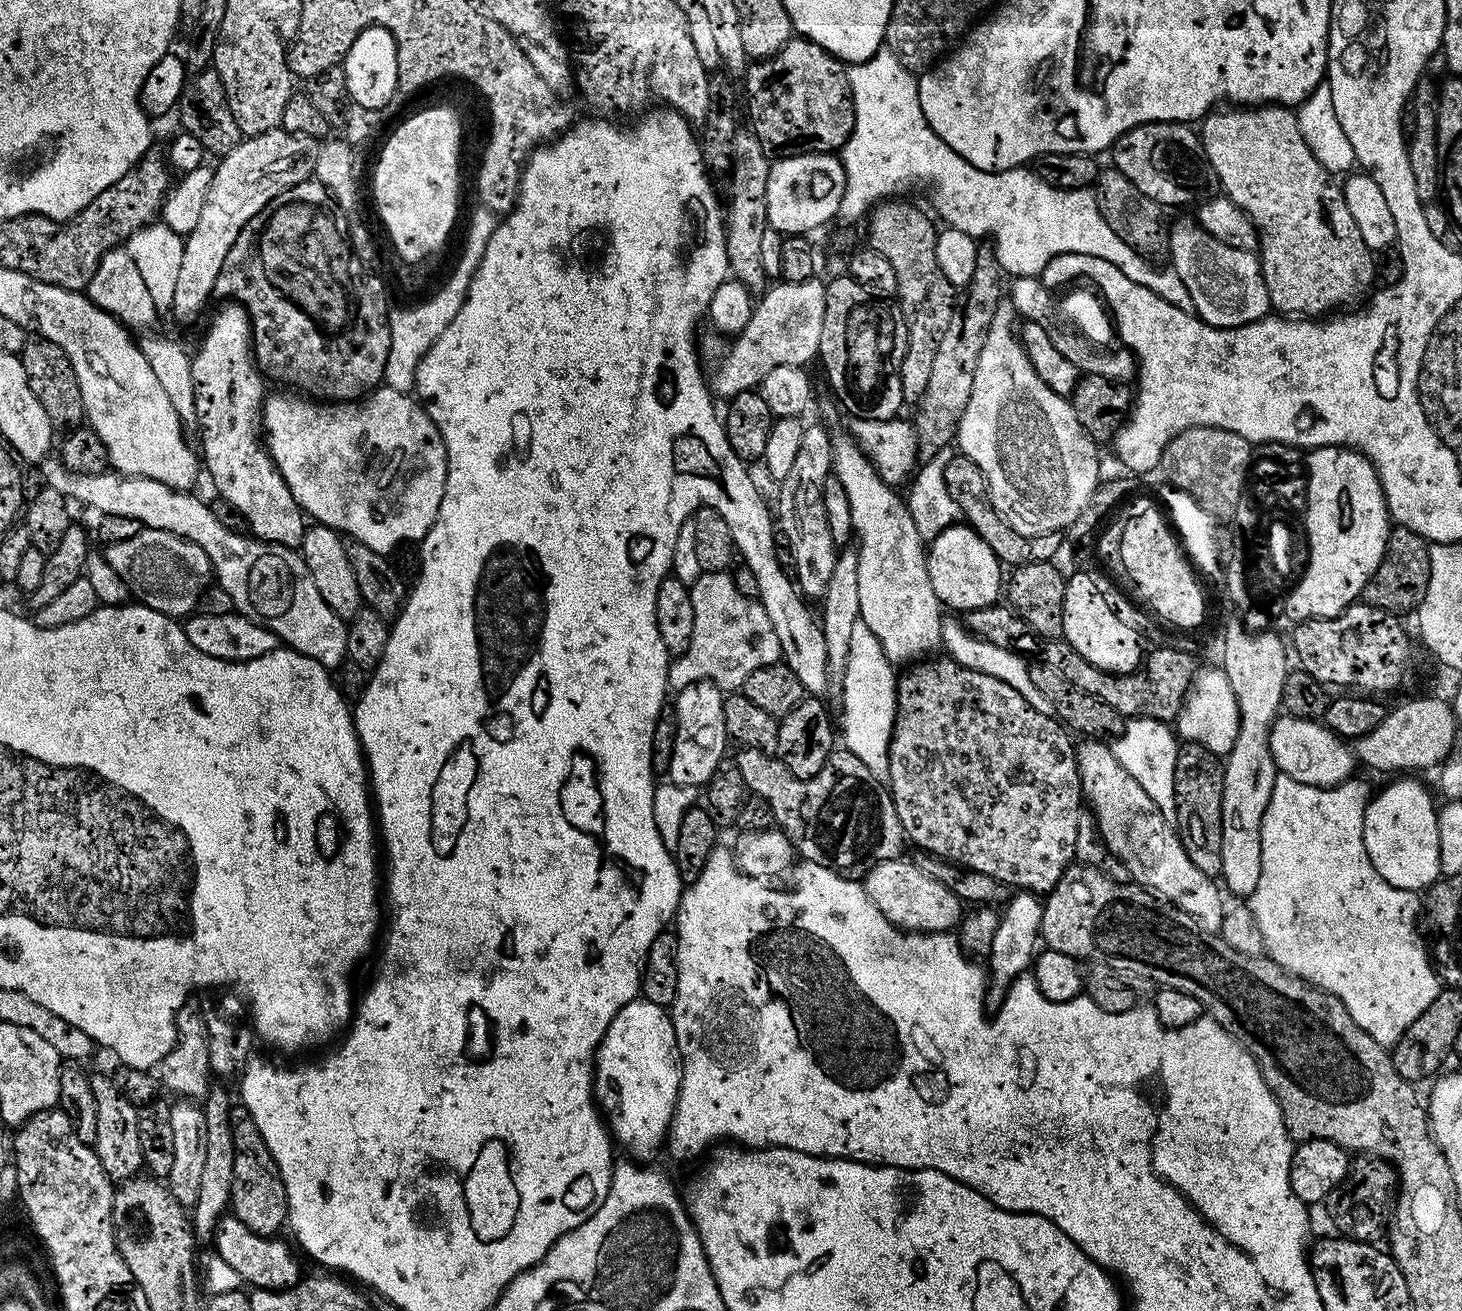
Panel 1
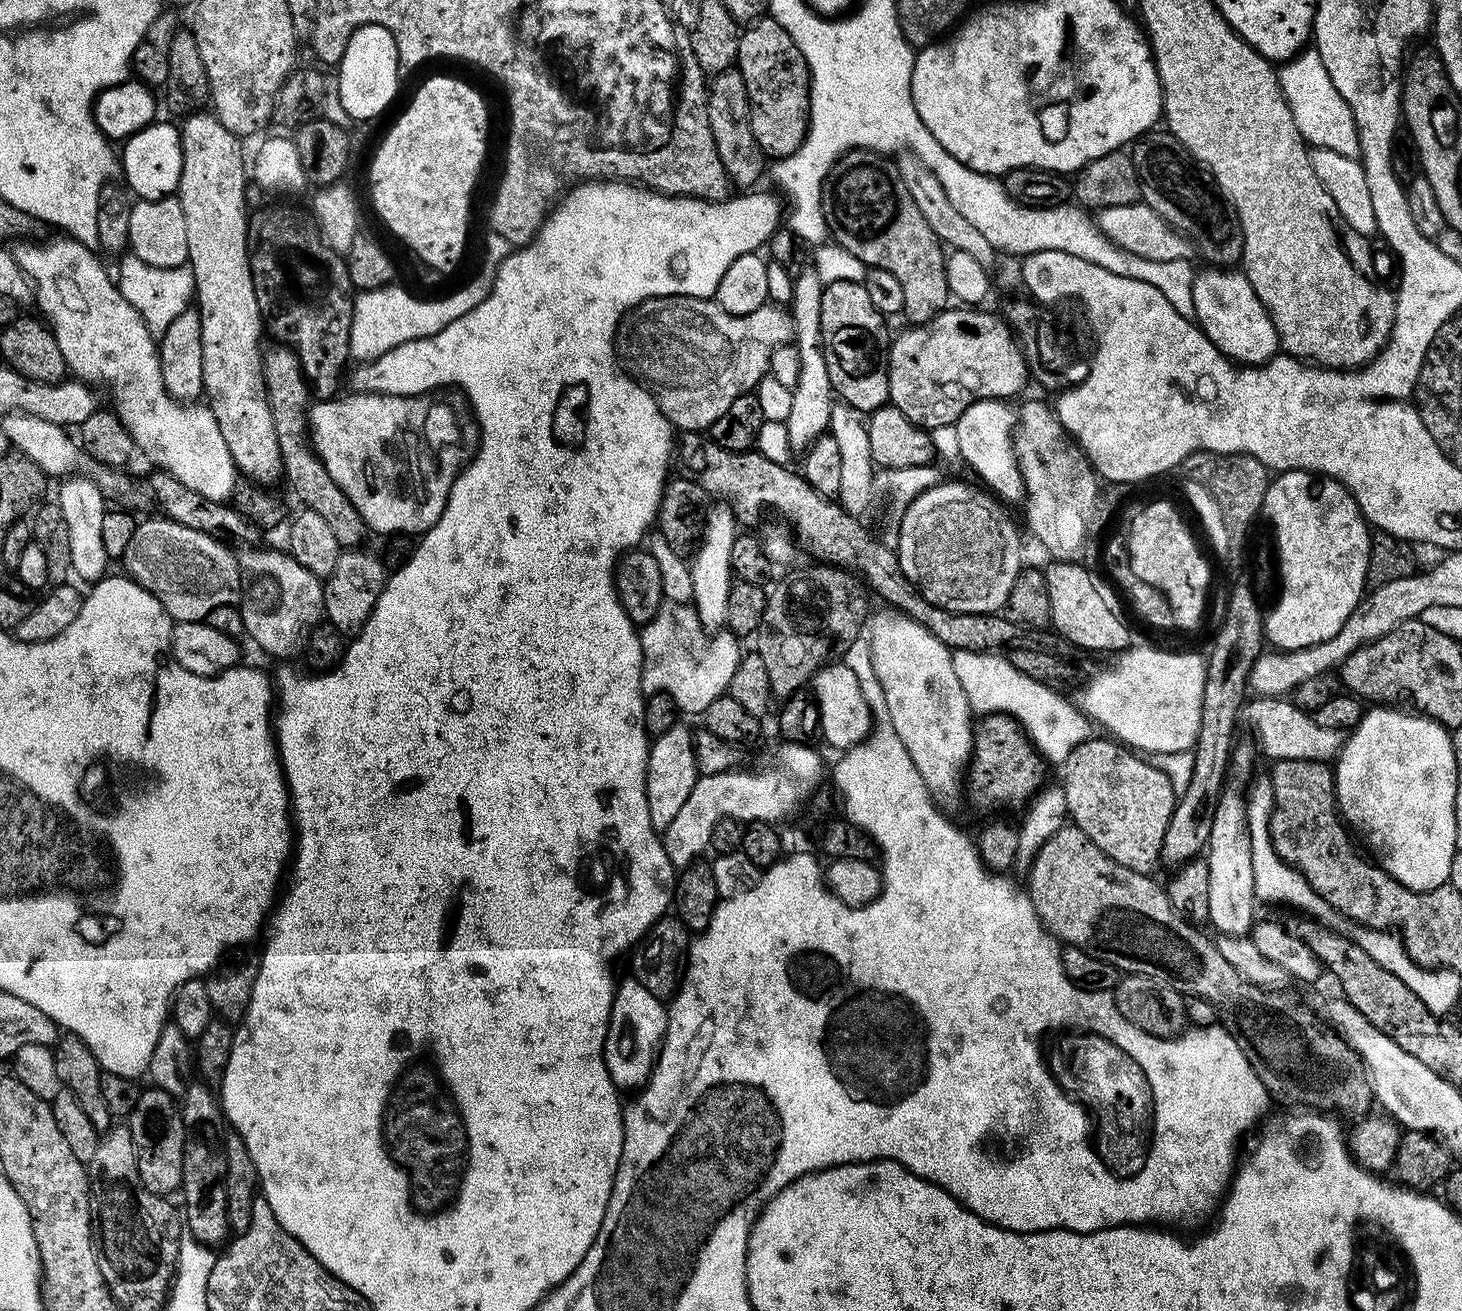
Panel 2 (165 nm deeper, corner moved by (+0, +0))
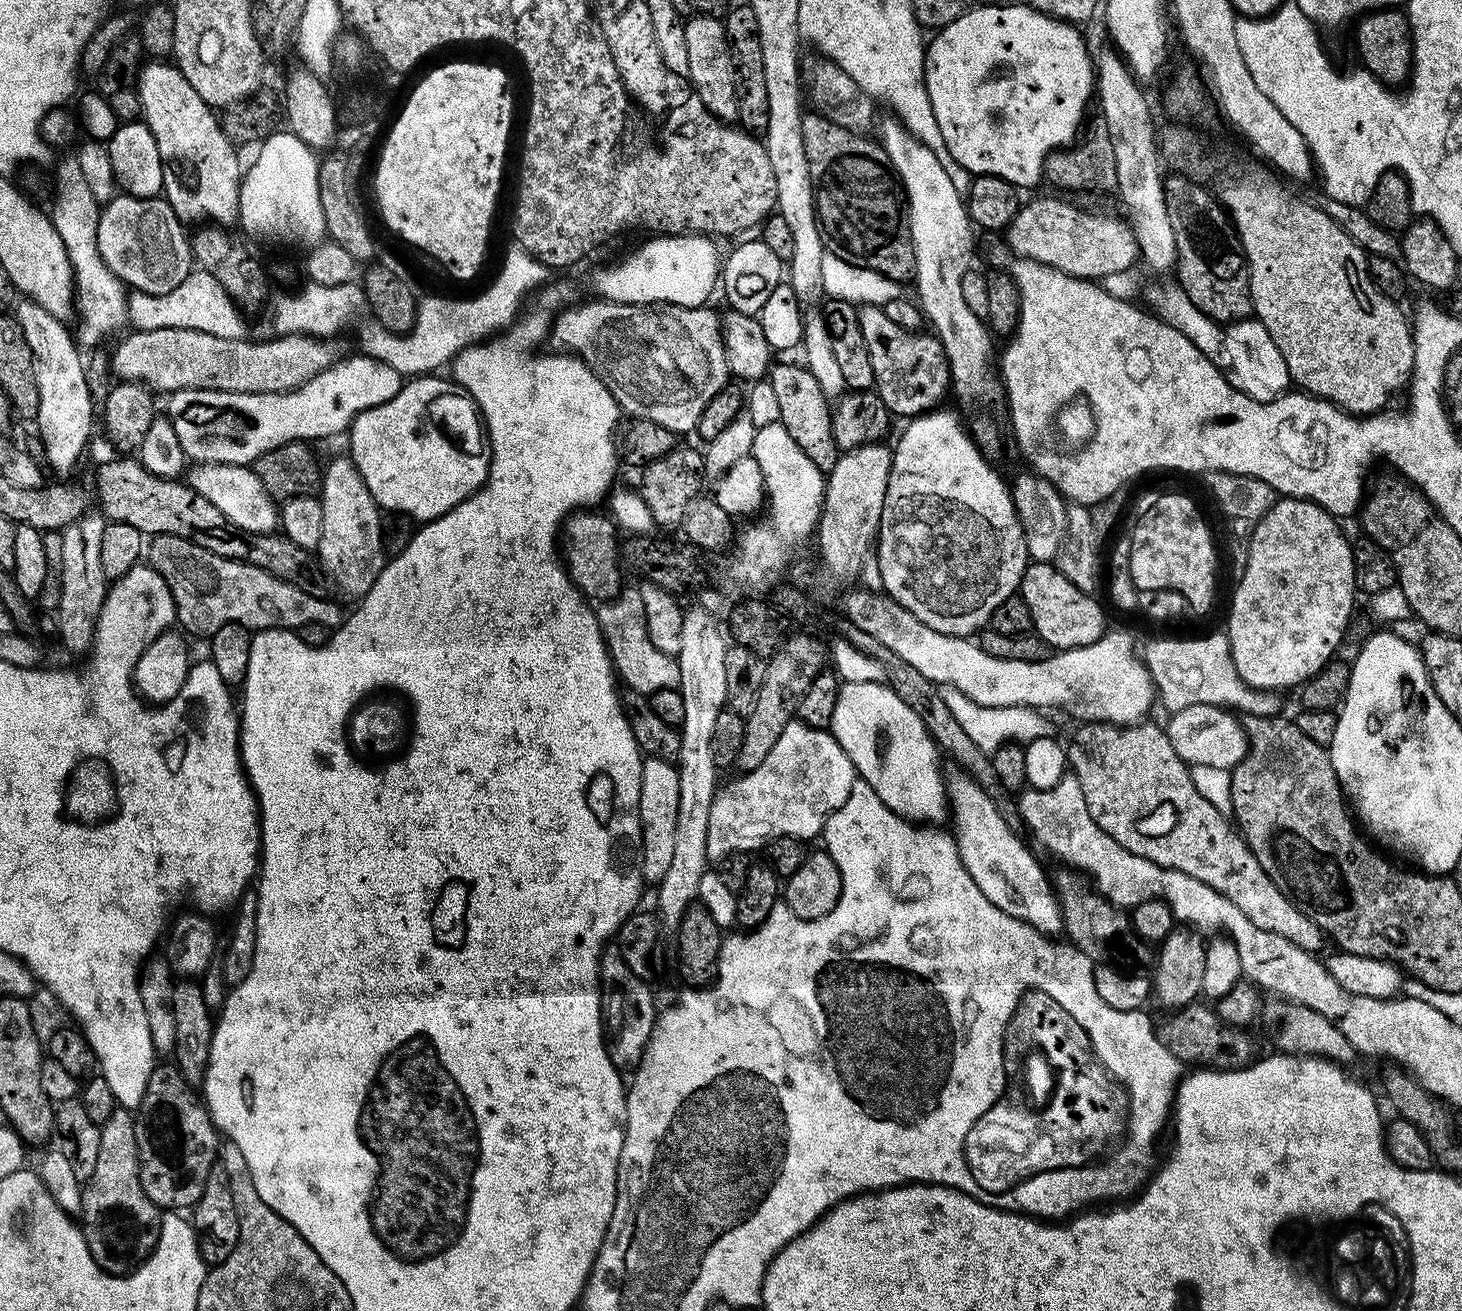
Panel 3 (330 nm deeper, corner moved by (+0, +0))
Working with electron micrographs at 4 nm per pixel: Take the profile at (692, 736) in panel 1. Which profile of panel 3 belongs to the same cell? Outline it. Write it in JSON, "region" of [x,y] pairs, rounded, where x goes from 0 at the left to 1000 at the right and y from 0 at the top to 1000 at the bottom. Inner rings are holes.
{"region":[[[449,577],[443,577],[439,582],[439,603],[438,603],[438,664],[443,673],[450,673],[456,667],[461,651],[461,635],[464,633],[464,585],[460,580]]]}

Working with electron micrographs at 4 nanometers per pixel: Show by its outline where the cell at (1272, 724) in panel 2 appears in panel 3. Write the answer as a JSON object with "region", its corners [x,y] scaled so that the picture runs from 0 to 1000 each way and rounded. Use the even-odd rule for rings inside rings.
{"region":[[[820,537],[811,539],[811,542],[802,543],[798,548],[798,558],[800,569],[803,569],[803,575],[806,575],[806,578],[808,578],[811,583],[828,584],[840,589],[845,586],[850,578],[852,578],[855,562],[851,559],[850,551],[841,541],[830,537]]]}

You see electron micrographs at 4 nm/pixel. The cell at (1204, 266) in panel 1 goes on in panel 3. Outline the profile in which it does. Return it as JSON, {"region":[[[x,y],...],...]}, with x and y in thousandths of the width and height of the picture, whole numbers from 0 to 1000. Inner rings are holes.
{"region":[[[854,243],[845,245],[837,251],[837,255],[836,278],[837,275],[837,280],[843,295],[860,307],[873,305],[882,298],[880,275],[877,274],[874,264],[871,264],[871,258],[869,258],[866,249],[863,249],[862,244]]]}

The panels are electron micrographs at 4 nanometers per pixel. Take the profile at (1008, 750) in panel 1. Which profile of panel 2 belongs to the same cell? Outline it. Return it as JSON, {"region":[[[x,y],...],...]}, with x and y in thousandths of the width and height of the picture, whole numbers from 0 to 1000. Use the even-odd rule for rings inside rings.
{"region":[[[676,545],[667,553],[665,579],[661,589],[661,604],[670,616],[698,616],[715,600],[715,580],[703,563],[702,558],[686,545]]]}

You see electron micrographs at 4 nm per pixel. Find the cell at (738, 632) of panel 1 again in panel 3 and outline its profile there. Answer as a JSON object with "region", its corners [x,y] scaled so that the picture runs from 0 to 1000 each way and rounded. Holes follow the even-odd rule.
{"region":[[[427,448],[422,455],[416,460],[411,460],[408,468],[413,488],[416,490],[416,498],[419,500],[419,509],[423,518],[430,521],[429,524],[433,528],[445,529],[453,525],[465,524],[465,508],[462,500],[453,497],[445,487],[442,481],[442,465],[439,461],[439,453],[437,448]]]}

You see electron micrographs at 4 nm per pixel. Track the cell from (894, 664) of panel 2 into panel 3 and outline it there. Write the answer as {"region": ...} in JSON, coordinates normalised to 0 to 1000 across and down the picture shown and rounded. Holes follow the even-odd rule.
{"region":[[[656,590],[648,596],[650,626],[654,631],[653,640],[659,663],[666,670],[666,676],[689,699],[702,703],[715,712],[725,711],[728,702],[725,699],[720,672],[714,666],[709,653],[698,641],[698,635],[691,631],[683,621],[682,616],[675,608],[674,603],[662,590]]]}

